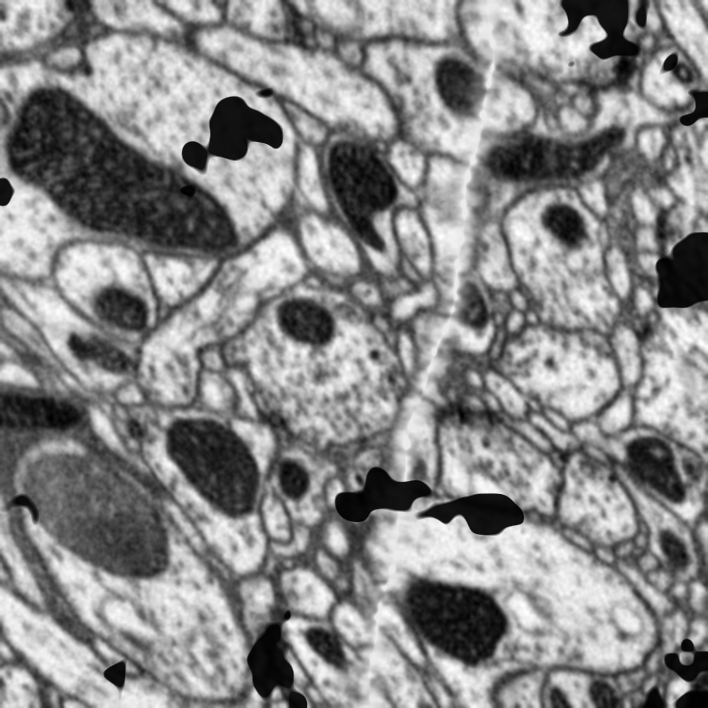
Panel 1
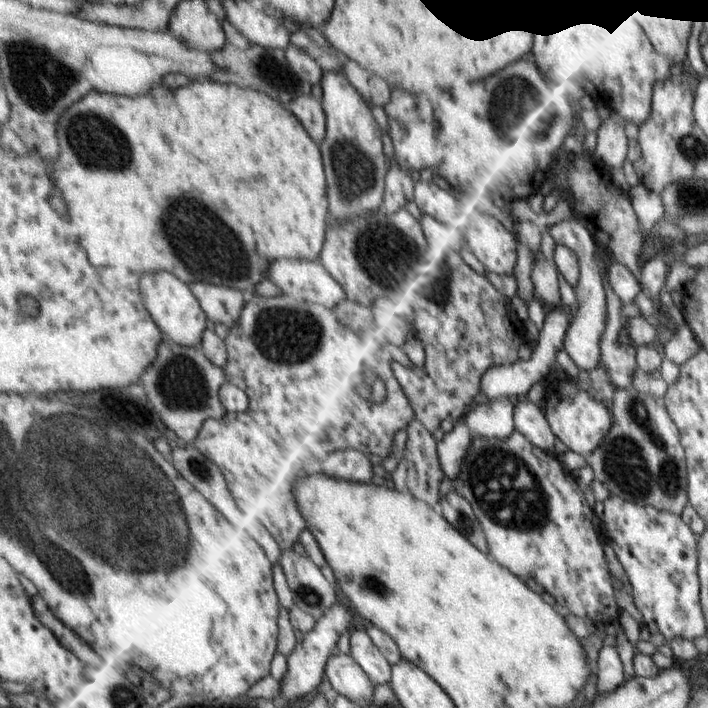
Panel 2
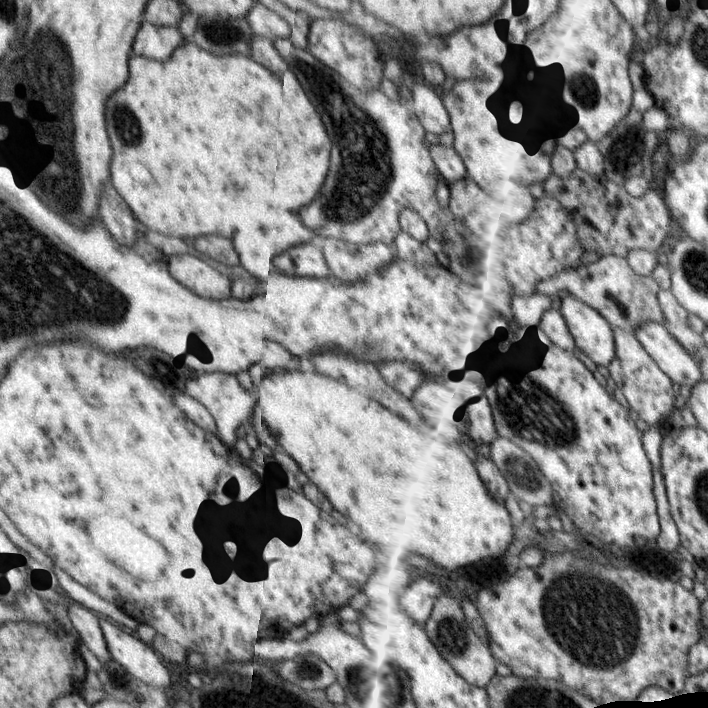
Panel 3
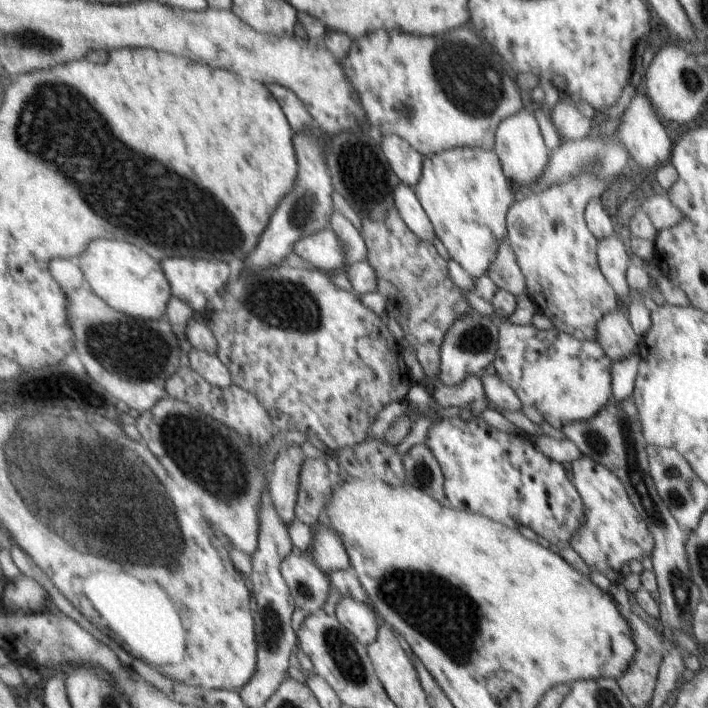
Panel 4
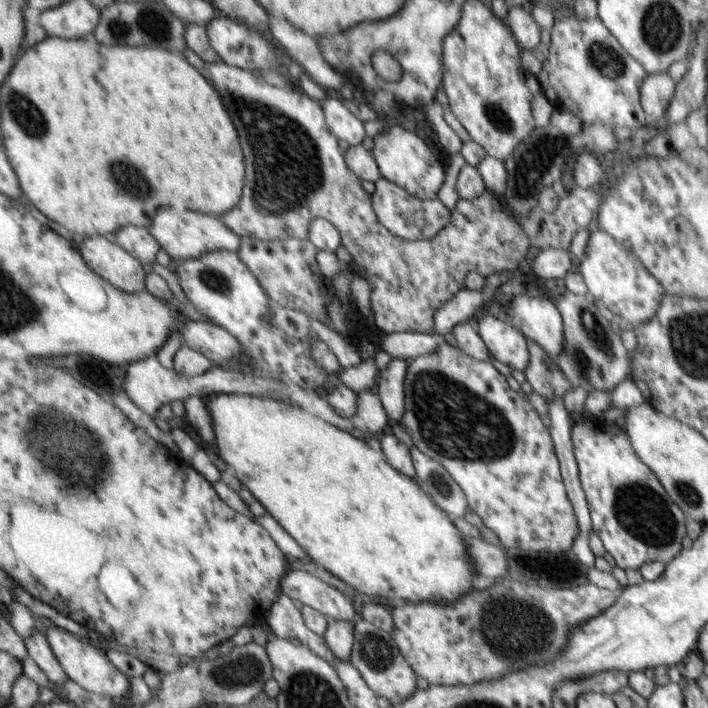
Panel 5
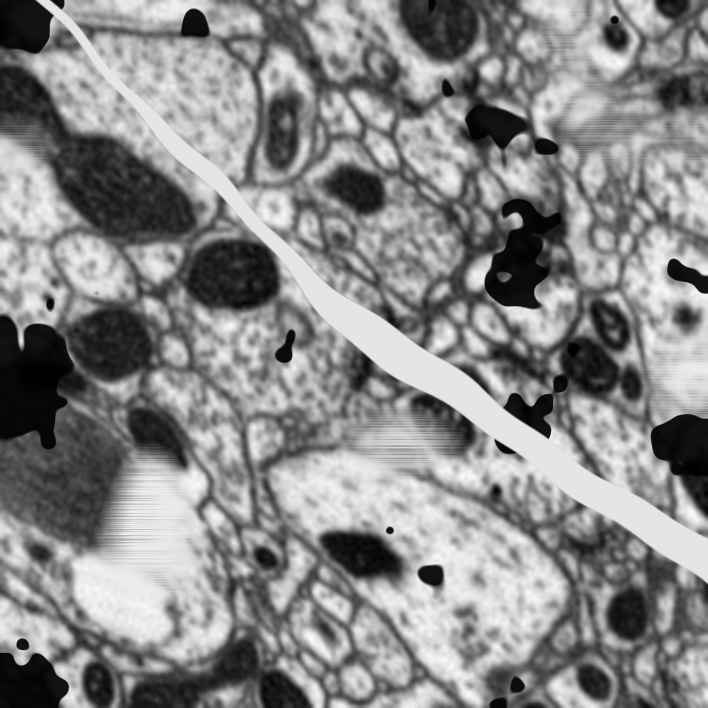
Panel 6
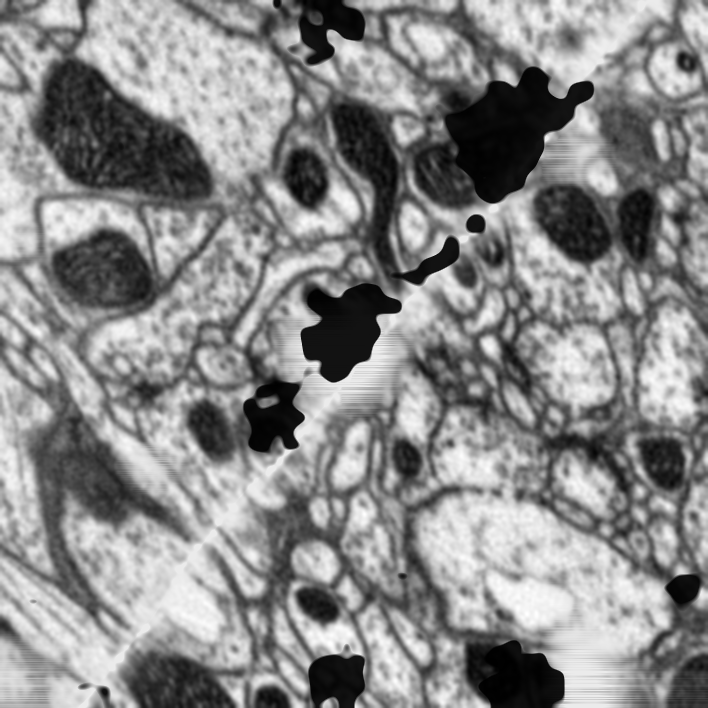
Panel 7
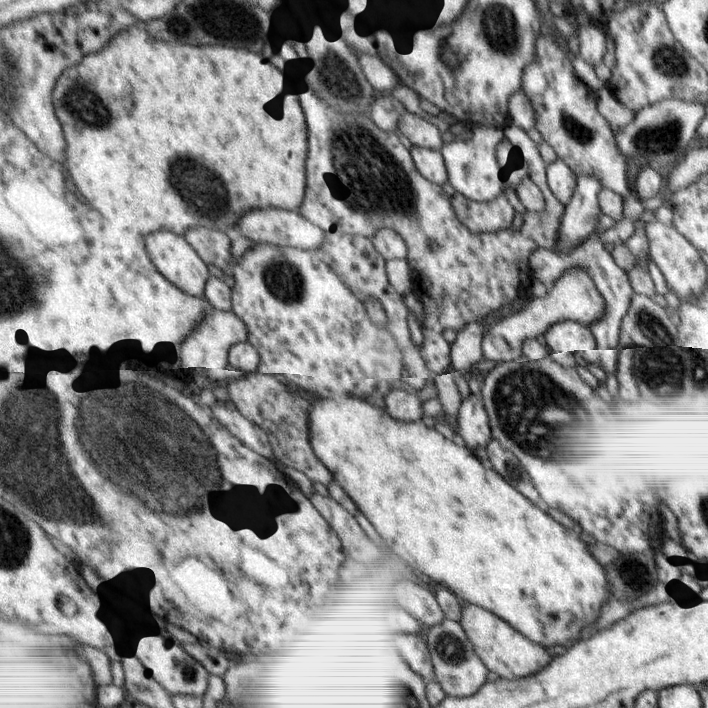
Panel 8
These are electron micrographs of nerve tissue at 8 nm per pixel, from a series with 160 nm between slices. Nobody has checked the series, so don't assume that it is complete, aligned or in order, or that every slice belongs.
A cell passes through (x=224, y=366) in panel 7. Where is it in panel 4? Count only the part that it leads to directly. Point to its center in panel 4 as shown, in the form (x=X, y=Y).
(x=218, y=373)

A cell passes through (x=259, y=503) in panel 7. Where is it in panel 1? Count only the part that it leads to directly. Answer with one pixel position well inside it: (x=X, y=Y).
(x=277, y=521)

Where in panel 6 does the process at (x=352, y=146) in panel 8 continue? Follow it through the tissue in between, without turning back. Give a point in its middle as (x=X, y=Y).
(x=415, y=245)

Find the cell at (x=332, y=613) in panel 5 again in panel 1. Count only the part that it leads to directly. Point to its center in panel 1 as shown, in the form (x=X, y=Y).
(x=350, y=621)

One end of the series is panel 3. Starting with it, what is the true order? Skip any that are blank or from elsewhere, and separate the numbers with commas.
3, 5, 8, 2, 6, 4, 1, 7

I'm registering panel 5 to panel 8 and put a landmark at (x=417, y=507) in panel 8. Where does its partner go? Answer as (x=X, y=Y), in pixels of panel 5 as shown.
(x=334, y=509)

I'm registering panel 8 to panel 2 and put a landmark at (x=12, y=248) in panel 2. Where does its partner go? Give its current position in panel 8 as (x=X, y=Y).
(x=6, y=223)

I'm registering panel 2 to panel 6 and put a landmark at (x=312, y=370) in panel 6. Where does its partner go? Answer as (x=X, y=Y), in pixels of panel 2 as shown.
(x=378, y=419)

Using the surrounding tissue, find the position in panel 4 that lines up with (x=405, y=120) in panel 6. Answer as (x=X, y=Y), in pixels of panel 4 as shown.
(x=437, y=178)

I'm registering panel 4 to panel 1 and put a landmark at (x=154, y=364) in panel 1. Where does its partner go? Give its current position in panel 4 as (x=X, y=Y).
(x=155, y=355)

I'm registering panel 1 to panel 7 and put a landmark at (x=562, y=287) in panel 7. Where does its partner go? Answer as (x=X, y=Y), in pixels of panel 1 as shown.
(x=558, y=299)

